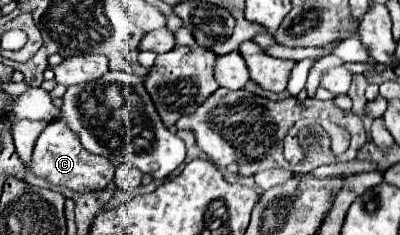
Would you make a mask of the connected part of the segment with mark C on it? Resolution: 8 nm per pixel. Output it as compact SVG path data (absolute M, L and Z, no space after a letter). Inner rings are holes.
M62 120L50 122L44 128L44 132L38 136L38 142L36 142L34 154L32 154L32 162L30 162L28 168L36 176L48 180L50 184L68 188L72 192L104 190L114 178L112 162L104 156L94 156L94 154L86 152L82 148L80 140L74 136L74 132L70 132L70 128L66 128L66 124L62 124Z

